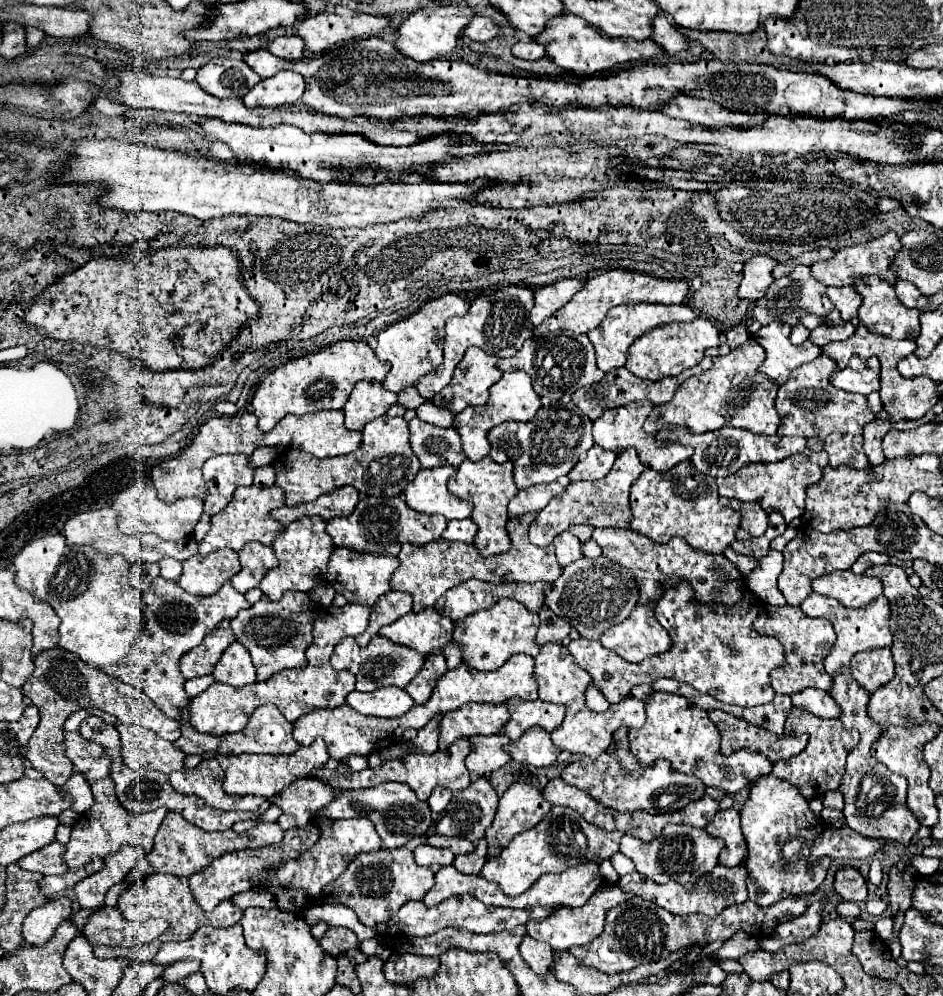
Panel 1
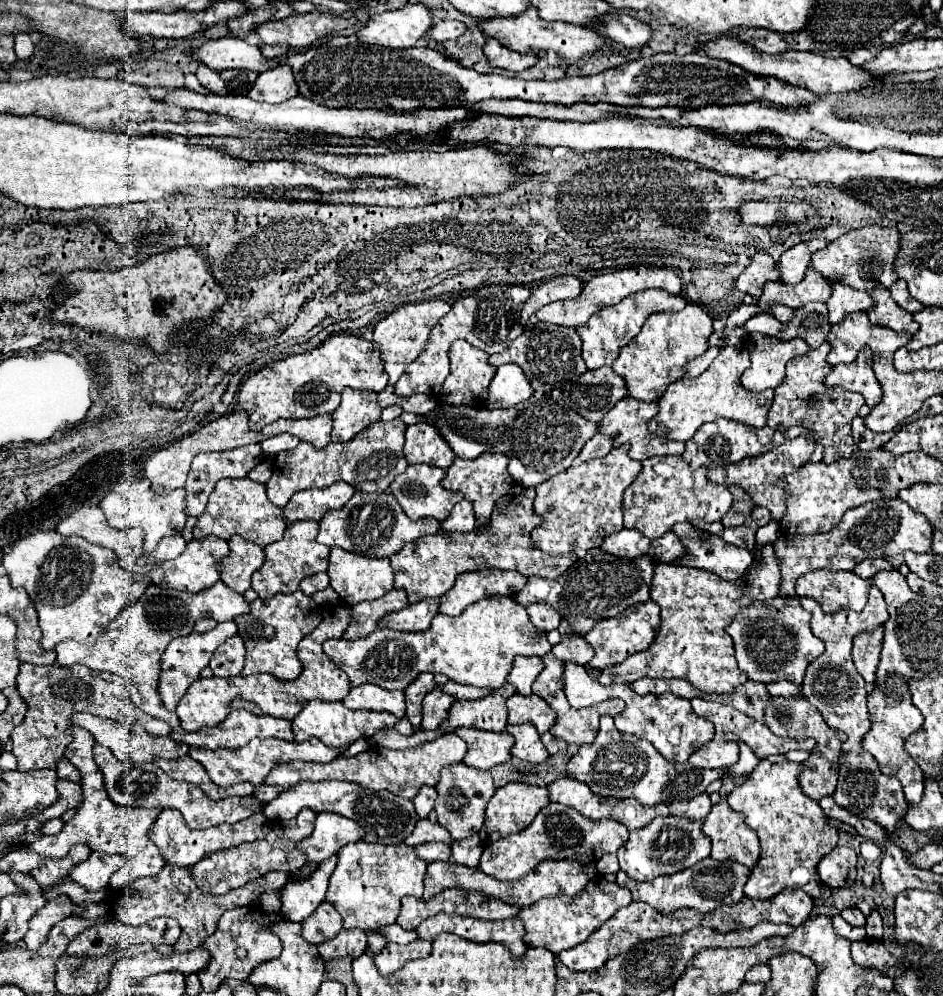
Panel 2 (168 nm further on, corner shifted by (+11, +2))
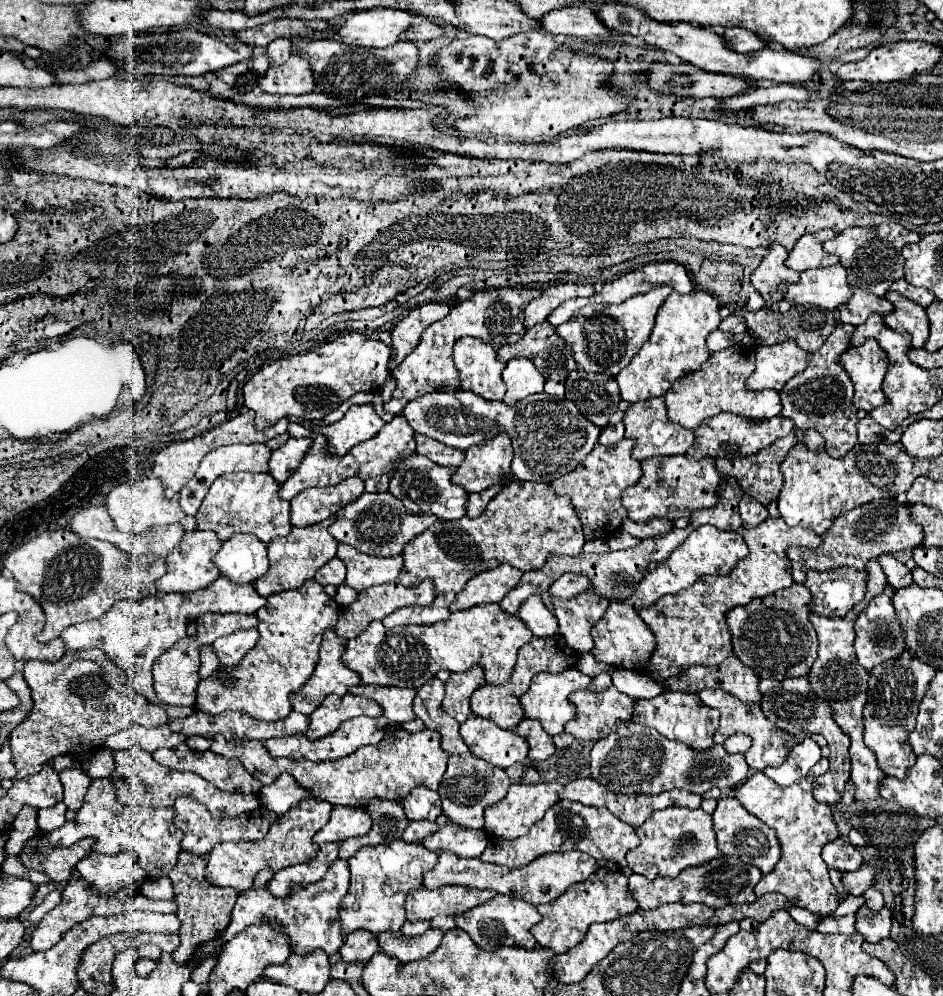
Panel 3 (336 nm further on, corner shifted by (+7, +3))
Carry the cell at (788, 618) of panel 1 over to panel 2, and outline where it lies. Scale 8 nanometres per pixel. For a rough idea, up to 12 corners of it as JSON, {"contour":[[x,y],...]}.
{"contour":[[797,597],[753,601],[727,627],[753,681],[801,685],[825,651]]}

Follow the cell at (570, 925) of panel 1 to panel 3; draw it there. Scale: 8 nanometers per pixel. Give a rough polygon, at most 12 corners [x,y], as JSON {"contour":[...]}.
{"contour":[[599,868],[541,904],[531,928],[561,954],[593,922],[639,908],[619,870]]}

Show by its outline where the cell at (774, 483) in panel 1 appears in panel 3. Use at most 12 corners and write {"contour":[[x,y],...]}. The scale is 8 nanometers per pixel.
{"contour":[[789,434],[749,458],[717,460],[763,506],[781,492]]}

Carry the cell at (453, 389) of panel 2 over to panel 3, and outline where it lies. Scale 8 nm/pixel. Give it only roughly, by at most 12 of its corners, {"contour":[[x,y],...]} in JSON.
{"contour":[[459,338],[453,362],[461,390],[503,400],[505,364],[489,344]]}

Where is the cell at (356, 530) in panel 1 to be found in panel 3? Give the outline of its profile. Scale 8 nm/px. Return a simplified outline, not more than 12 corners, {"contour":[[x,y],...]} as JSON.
{"contour":[[363,492],[329,534],[397,556],[437,516],[409,514],[389,492]]}

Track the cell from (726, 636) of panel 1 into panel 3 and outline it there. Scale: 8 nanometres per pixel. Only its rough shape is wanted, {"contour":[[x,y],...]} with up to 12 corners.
{"contour":[[781,518],[743,530],[749,556],[729,576],[639,610],[657,640],[647,674],[719,666],[727,612],[789,588],[787,548],[821,536]]}

